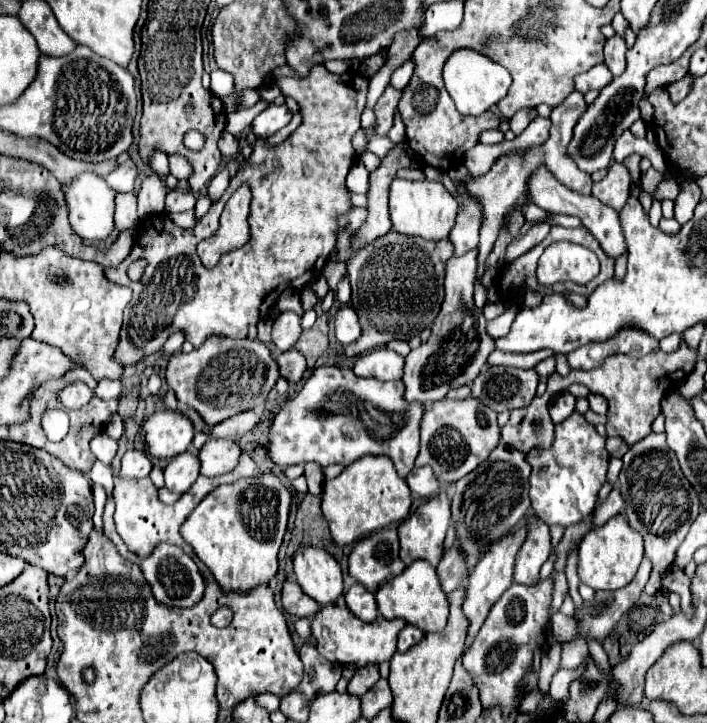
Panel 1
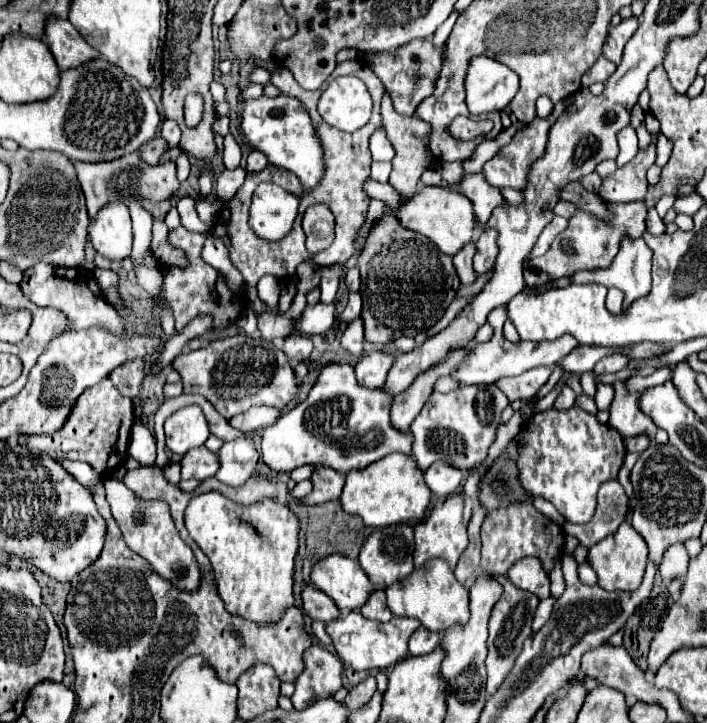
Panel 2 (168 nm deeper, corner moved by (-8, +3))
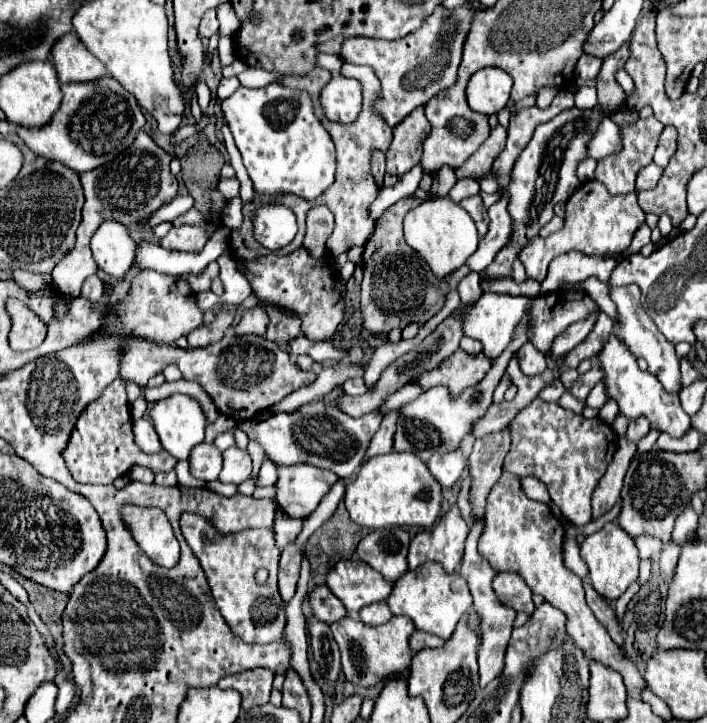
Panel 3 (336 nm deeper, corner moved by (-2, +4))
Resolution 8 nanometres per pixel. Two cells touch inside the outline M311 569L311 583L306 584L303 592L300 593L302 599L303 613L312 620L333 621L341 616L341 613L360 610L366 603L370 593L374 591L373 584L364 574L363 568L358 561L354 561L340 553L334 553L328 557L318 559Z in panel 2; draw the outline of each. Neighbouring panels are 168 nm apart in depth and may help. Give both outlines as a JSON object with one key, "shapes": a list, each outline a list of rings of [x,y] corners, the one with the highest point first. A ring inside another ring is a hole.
{"shapes":[[[[334,553],[334,555],[318,559],[317,563],[314,564],[313,569],[311,569],[310,584],[313,584],[317,590],[323,591],[323,594],[328,595],[341,613],[360,610],[370,593],[374,591],[373,584],[371,584],[367,574],[364,574],[359,562],[345,557],[345,555]]],[[[306,584],[304,588],[300,597],[302,599],[301,610],[306,616],[324,623],[341,616],[339,608],[328,595],[323,594],[323,591],[317,590],[313,584]]]]}

